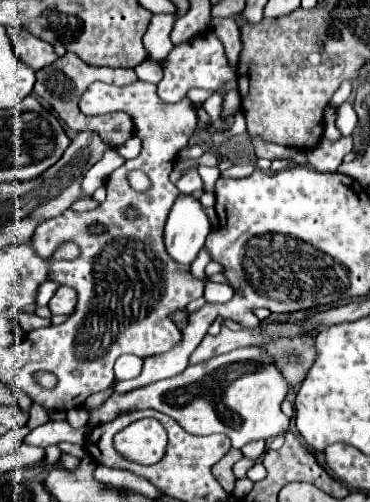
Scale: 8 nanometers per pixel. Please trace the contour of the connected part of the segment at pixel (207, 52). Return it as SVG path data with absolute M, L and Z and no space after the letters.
M210 31L190 39L188 43L176 45L172 49L172 53L166 57L162 73L164 73L164 77L158 83L158 97L164 103L178 103L180 99L186 97L188 89L192 89L192 87L208 87L212 91L220 91L226 83L236 79L236 72L224 55L222 43Z

